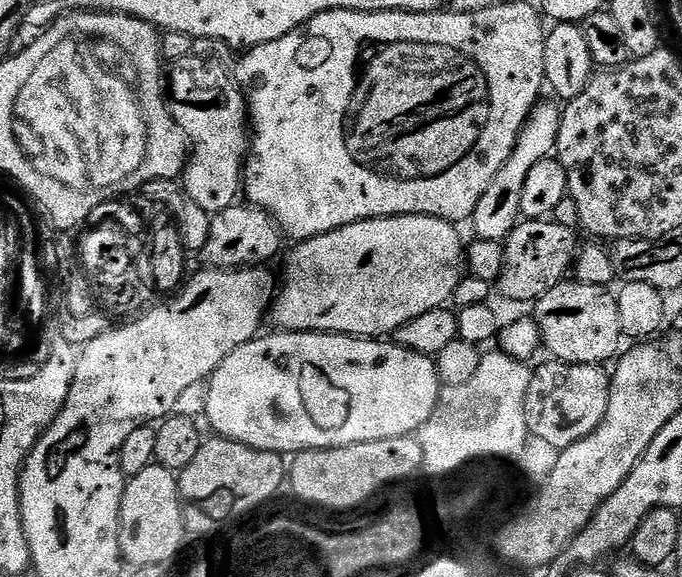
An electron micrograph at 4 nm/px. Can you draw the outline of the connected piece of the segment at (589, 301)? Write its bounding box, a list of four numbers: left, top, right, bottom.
[534,282,621,366]

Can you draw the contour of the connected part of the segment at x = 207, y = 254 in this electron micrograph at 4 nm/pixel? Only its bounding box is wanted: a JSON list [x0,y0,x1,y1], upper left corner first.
[202,202,282,268]

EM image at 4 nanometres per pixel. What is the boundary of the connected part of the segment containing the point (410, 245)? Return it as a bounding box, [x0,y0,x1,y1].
[270,216,466,338]

